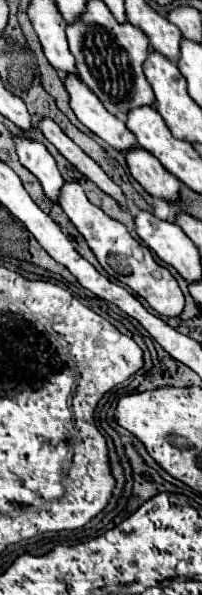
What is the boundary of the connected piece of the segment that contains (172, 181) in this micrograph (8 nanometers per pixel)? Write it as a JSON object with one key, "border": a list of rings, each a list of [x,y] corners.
{"border":[[[137,147],[127,157],[127,165],[135,181],[155,199],[163,199],[167,203],[179,203],[179,181],[163,169],[163,165],[149,153]]]}

